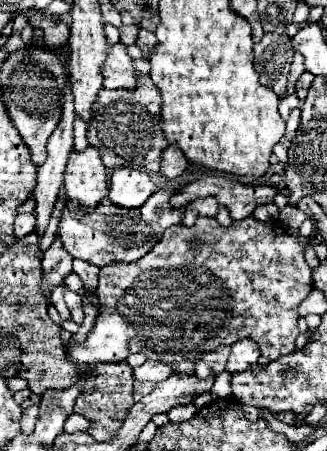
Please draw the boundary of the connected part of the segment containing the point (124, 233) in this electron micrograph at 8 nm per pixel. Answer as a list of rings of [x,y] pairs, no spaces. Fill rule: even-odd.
[[[158,190],[146,200],[144,206],[136,210],[120,208],[114,202],[110,202],[110,198],[102,198],[92,214],[84,212],[84,208],[76,200],[64,198],[66,206],[62,210],[62,218],[56,228],[56,238],[62,240],[64,250],[72,258],[86,260],[98,268],[110,266],[112,262],[114,264],[116,262],[136,262],[152,250],[152,246],[162,238],[166,228],[180,224],[180,216],[184,208],[172,210],[168,202],[172,194],[174,194],[172,190]],[[70,202],[72,202],[72,210],[70,210]]]

